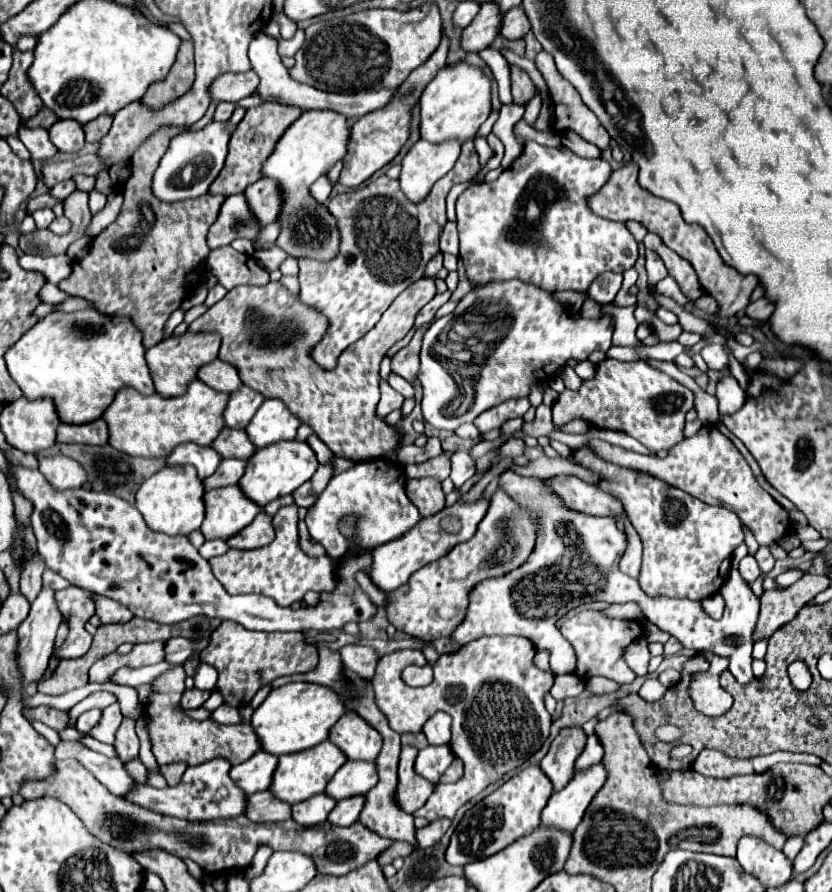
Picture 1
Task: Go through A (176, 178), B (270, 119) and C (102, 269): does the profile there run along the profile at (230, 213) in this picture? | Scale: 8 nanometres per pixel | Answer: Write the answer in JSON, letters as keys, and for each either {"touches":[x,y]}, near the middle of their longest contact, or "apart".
{"A":"apart","B":{"touches":[235,193]},"C":{"touches":[211,224]}}

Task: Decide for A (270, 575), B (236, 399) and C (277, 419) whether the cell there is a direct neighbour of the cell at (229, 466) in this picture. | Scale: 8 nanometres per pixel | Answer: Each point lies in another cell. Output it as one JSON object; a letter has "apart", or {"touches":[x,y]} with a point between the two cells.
{"A":"apart","B":"apart","C":"apart"}

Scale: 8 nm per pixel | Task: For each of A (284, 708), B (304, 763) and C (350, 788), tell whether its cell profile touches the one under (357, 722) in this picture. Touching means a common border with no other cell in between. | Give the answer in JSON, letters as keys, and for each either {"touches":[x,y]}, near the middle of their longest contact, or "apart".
{"A":{"touches":[335,723]},"B":{"touches":[339,748]},"C":{"touches":[361,760]}}

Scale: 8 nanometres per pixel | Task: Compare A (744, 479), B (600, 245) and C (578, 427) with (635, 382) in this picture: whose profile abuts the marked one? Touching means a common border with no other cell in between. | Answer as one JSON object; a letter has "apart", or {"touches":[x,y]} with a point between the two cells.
{"A":{"touches":[676,444]},"B":"apart","C":{"touches":[577,419]}}

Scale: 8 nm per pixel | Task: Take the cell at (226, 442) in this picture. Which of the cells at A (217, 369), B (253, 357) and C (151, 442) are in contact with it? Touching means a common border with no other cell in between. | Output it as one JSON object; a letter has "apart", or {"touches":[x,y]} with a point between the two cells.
{"A":"apart","B":"apart","C":{"touches":[217,435]}}

